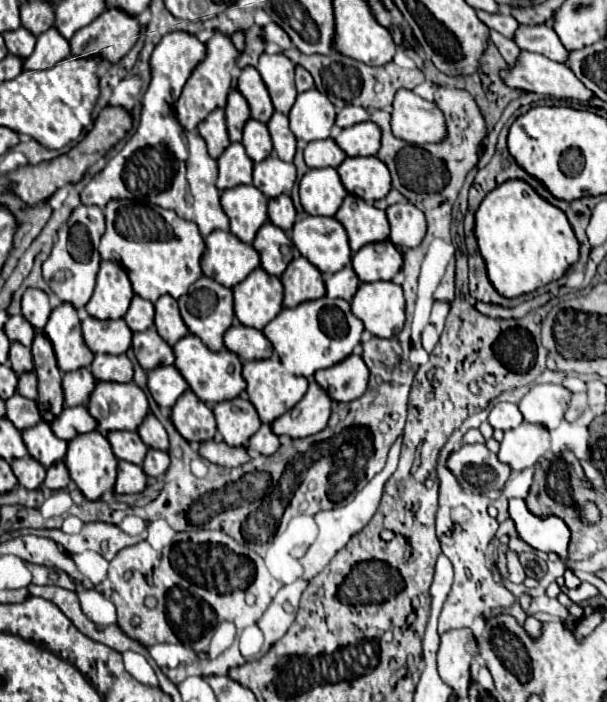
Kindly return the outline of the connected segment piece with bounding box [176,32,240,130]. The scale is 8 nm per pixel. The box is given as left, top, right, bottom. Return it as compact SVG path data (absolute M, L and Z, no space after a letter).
M216 32L208 42L208 56L206 60L202 60L192 76L188 78L178 102L176 102L176 116L178 116L178 122L182 128L186 130L196 130L196 126L216 108L224 108L224 98L228 96L230 92L230 84L232 84L232 68L236 66L236 60L240 56L240 52L236 50L234 42L230 36L222 34L222 32Z

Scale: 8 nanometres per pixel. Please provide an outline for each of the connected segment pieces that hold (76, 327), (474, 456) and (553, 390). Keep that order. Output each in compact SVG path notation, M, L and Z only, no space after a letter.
M62 304L52 310L48 324L44 326L44 336L52 342L58 368L62 372L72 372L90 366L94 354L84 344L80 320L72 306Z
M466 444L452 452L448 468L454 472L458 482L470 492L502 490L512 468L498 460L486 444Z
M536 384L520 402L526 422L536 422L554 430L570 408L572 392L564 384Z

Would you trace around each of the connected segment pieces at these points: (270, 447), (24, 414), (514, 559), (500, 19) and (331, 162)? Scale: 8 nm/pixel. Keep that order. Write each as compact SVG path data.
M262 424L260 430L250 438L250 448L268 456L280 448L280 438L272 432L270 424Z
M16 392L12 398L6 400L6 418L18 430L26 430L26 428L36 426L42 416L40 416L40 410L34 400L28 400Z
M510 550L506 556L508 556L508 570L510 570L510 580L512 580L514 584L522 584L522 582L524 582L524 578L526 578L526 574L524 574L524 568L522 568L522 564L518 562L518 554Z
M482 10L478 12L478 18L488 24L492 30L504 34L506 38L514 38L514 32L518 30L518 22L516 18L512 18L510 14L484 14Z
M332 138L308 142L308 146L304 148L304 160L308 168L338 168L344 158L344 150Z

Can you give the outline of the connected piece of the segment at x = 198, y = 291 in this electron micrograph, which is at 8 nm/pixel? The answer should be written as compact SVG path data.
M202 276L198 278L188 294L184 294L180 300L180 314L184 324L188 326L188 330L192 334L196 334L210 350L222 350L224 348L224 332L232 326L232 318L234 318L234 308L232 308L232 290L226 286L220 286L216 280Z

